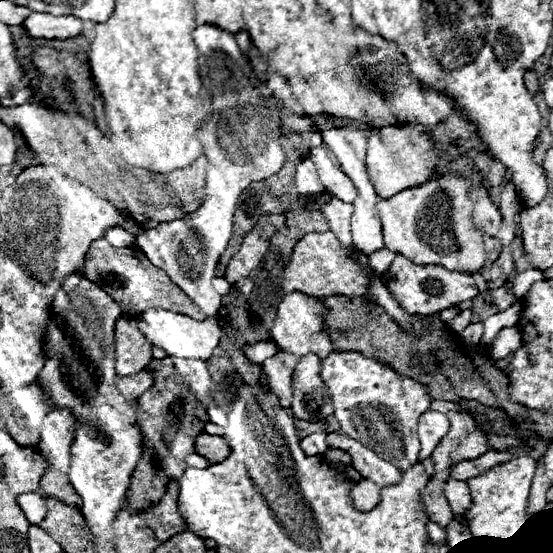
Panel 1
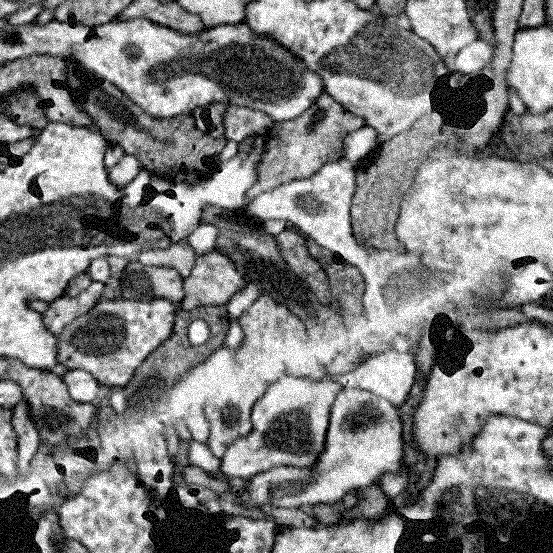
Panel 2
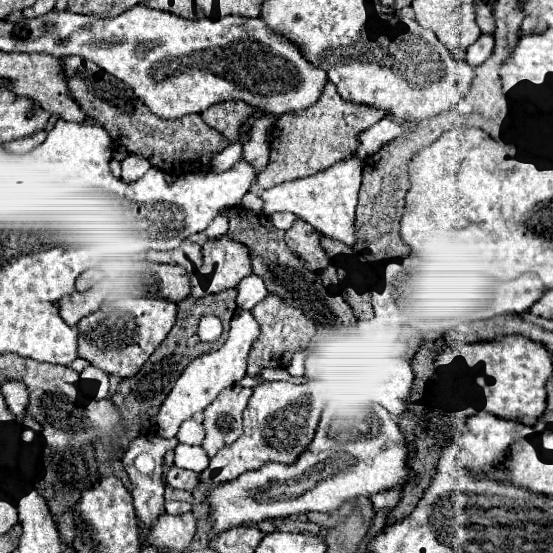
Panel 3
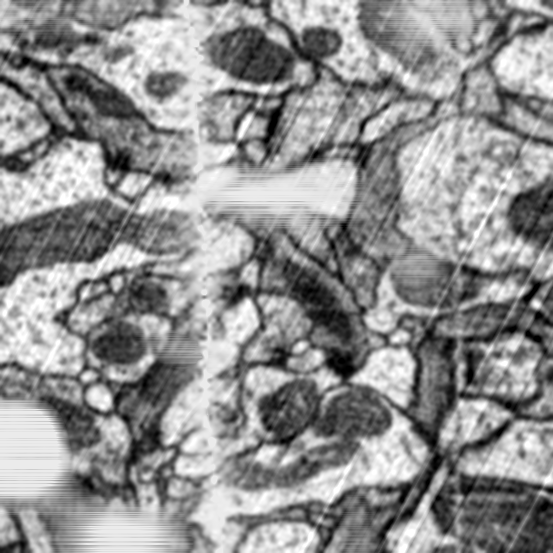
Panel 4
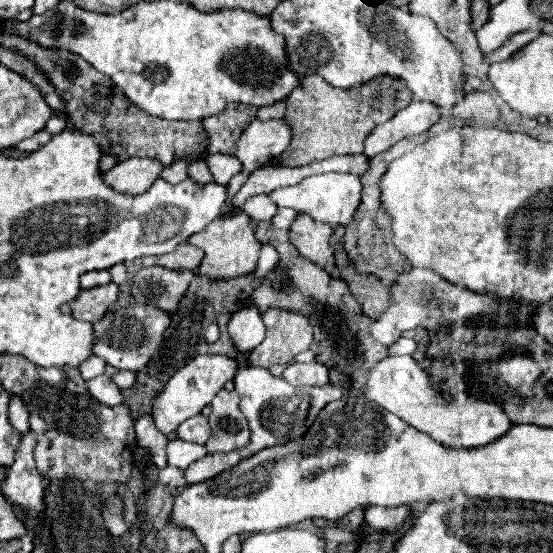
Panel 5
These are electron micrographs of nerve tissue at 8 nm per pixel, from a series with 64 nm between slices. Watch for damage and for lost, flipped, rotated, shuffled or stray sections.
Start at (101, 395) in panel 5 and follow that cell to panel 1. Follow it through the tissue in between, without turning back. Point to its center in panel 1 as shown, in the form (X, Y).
(432, 426)

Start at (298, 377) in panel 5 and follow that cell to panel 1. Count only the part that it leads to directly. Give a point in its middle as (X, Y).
(338, 213)

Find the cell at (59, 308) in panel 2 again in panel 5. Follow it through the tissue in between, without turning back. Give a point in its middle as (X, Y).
(91, 305)

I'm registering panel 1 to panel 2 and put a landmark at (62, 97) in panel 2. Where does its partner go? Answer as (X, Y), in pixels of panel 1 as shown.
(161, 527)

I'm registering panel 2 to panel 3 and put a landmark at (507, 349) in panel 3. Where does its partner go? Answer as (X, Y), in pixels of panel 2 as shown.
(516, 344)

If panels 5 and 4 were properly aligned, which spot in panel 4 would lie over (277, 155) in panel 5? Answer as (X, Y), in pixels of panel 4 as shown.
(276, 144)

